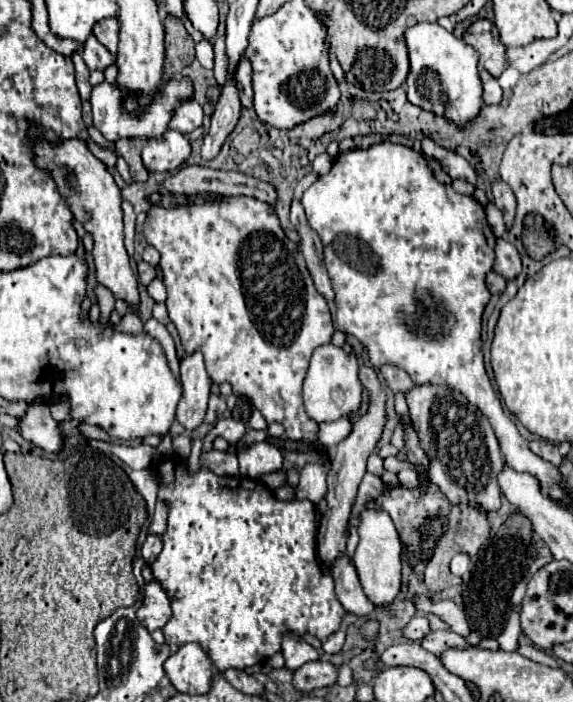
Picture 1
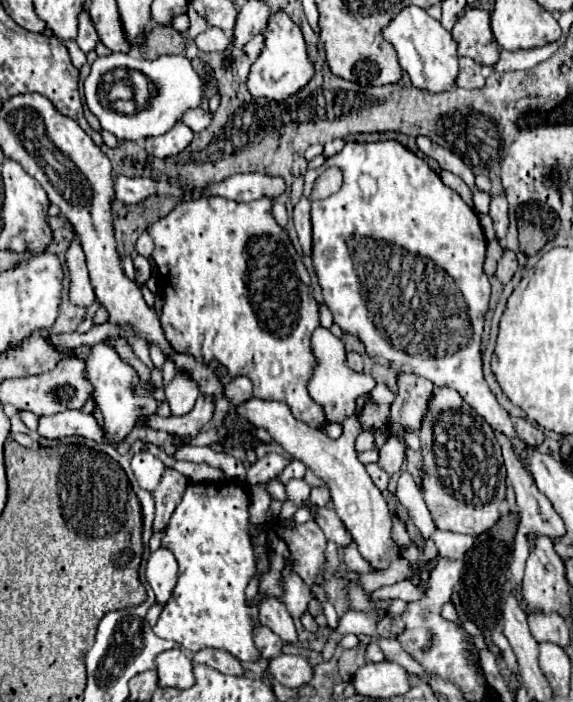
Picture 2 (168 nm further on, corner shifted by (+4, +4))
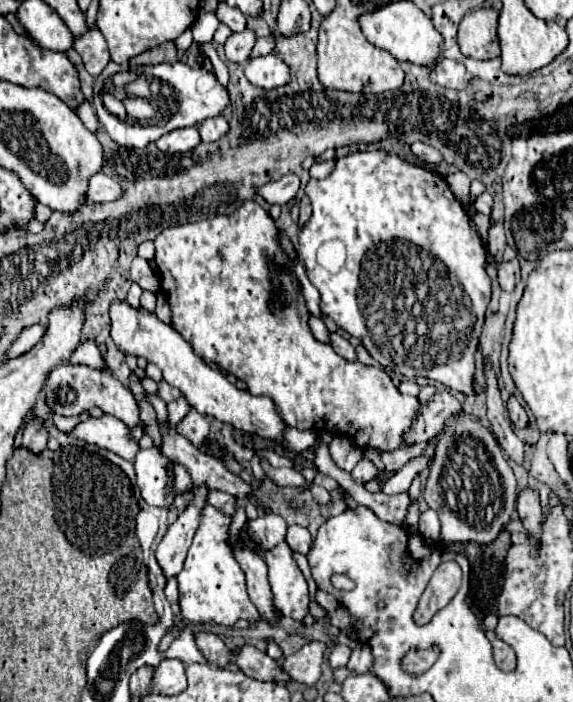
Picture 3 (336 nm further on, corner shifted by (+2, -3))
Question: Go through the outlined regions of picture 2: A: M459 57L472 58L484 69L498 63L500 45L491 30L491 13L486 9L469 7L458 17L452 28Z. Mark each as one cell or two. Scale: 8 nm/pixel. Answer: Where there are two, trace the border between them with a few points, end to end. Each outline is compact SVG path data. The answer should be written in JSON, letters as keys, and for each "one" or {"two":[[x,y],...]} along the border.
{"A":"one"}

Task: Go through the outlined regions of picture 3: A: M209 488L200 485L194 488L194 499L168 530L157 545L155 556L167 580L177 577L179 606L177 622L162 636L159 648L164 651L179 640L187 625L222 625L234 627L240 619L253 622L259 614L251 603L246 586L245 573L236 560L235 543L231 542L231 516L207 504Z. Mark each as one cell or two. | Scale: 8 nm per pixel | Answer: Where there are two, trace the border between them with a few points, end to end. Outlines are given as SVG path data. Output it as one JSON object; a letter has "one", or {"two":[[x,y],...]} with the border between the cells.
{"A":{"two":[[207,504],[200,512],[199,523],[177,576]]}}

